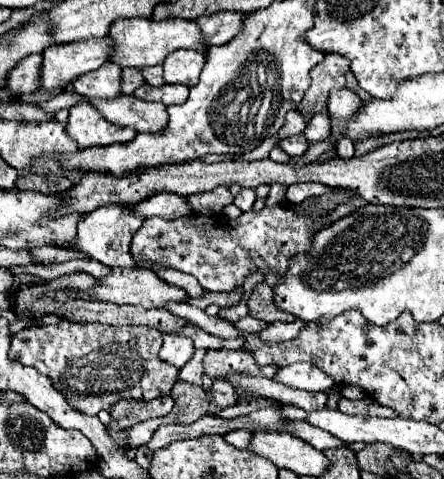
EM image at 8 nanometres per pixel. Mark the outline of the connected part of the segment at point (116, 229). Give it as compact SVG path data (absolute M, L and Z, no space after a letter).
M107 205L103 209L95 209L93 213L87 213L79 219L77 223L77 237L67 243L67 249L75 249L85 253L87 257L107 265L107 267L133 267L133 257L129 253L129 245L131 245L131 237L133 233L141 227L143 219L135 217L131 213L131 209L121 207L121 205Z

